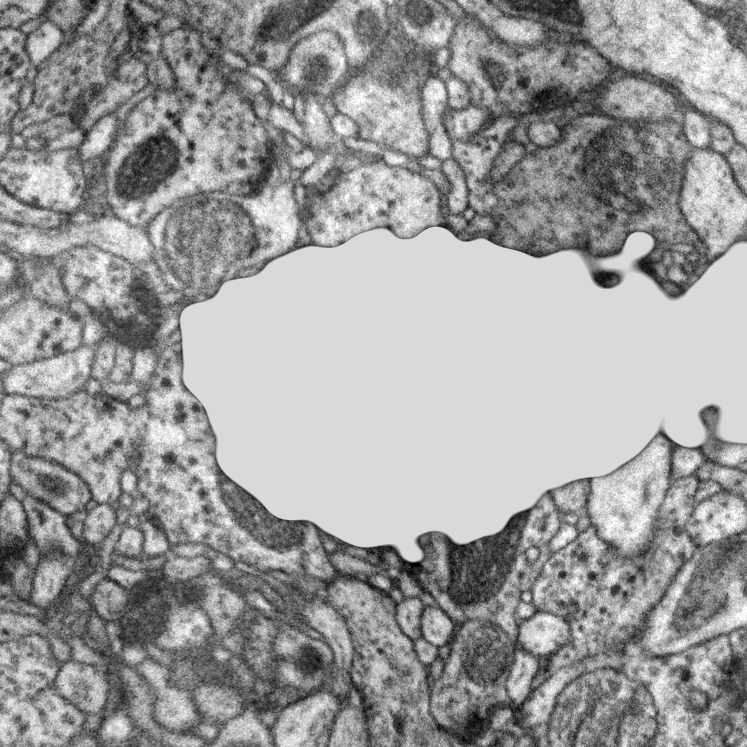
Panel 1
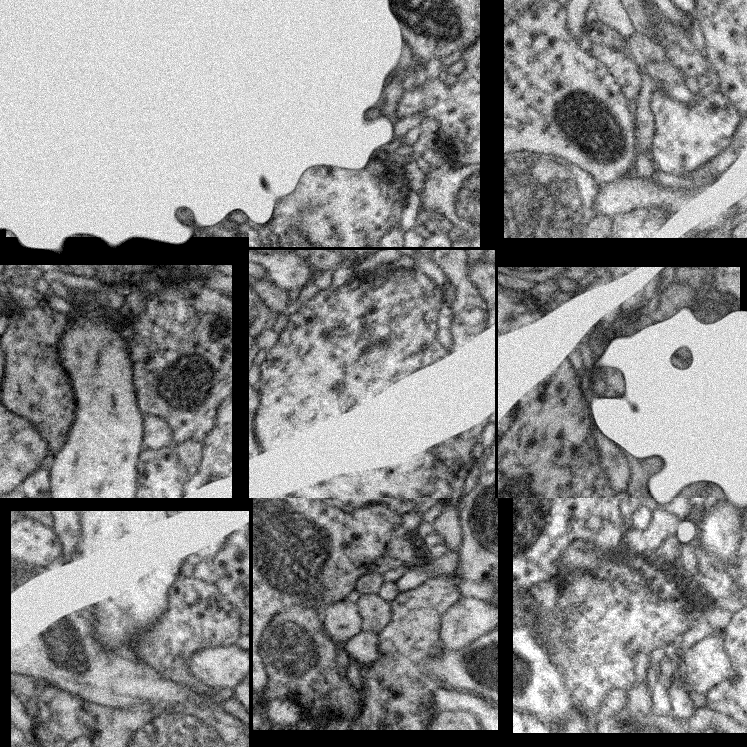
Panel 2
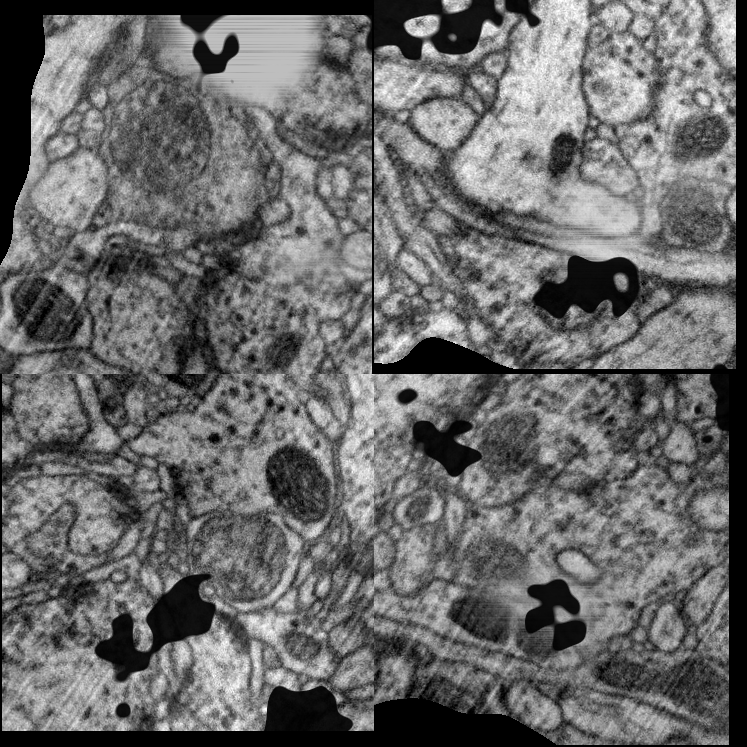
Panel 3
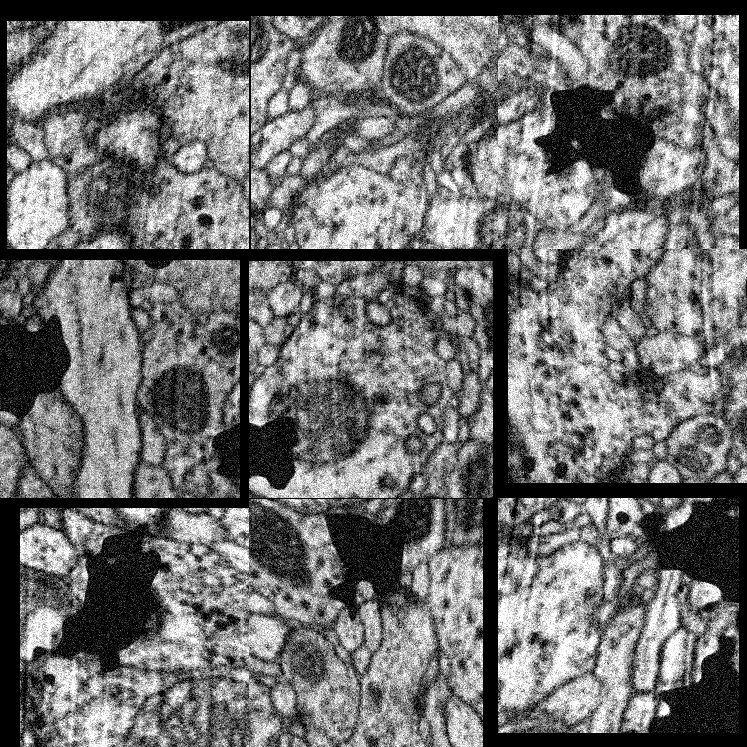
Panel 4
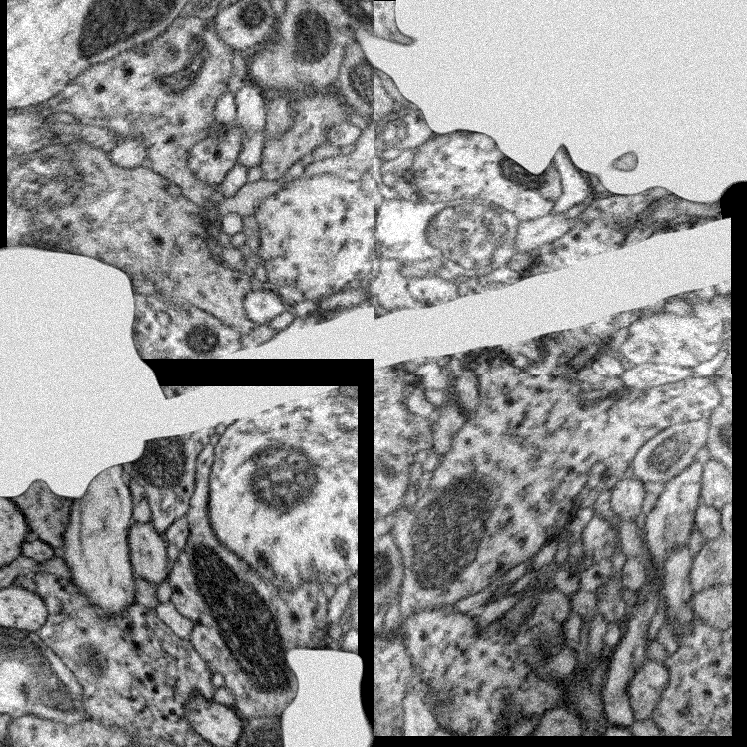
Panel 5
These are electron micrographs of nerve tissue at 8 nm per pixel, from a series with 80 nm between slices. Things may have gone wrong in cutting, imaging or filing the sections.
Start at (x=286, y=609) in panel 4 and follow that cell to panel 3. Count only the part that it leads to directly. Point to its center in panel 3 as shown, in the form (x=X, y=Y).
(x=681, y=139)

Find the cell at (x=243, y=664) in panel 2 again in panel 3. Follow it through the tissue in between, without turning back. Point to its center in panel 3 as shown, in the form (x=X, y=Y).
(x=524, y=161)

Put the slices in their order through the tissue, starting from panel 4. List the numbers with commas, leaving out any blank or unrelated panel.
4, 5, 1, 2, 3

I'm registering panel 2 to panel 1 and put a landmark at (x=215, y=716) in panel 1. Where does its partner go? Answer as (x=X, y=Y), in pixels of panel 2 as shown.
(x=602, y=718)

